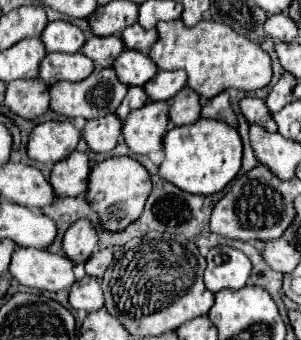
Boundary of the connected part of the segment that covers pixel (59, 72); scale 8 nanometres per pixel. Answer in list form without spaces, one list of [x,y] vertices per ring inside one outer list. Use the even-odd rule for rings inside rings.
[[[50,52],[44,56],[40,64],[40,80],[44,80],[48,86],[60,80],[80,82],[88,78],[94,70],[92,60],[84,56],[82,52],[76,54],[64,54],[64,52]]]

